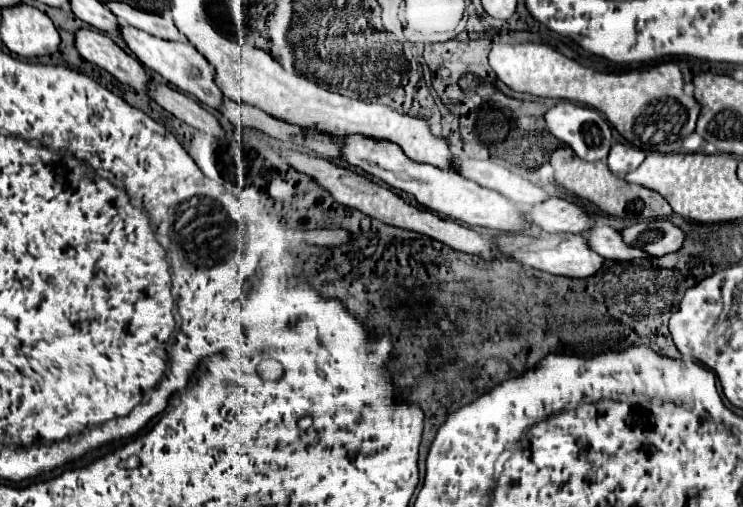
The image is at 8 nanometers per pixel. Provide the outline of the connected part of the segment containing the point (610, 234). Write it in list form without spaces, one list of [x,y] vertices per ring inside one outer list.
[[[596,225],[596,229],[592,229],[592,233],[588,233],[588,245],[592,245],[592,249],[596,249],[596,253],[600,253],[602,257],[612,259],[612,261],[652,259],[652,255],[648,255],[646,251],[626,245],[620,231],[612,229],[610,225]]]

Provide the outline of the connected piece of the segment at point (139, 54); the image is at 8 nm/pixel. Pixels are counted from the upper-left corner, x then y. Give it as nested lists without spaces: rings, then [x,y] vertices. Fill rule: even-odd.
[[[120,25],[118,33],[122,35],[126,47],[134,53],[134,57],[150,71],[162,75],[168,83],[172,83],[174,87],[178,87],[180,91],[194,95],[200,103],[216,109],[216,105],[220,105],[220,97],[224,97],[220,93],[220,89],[216,89],[216,81],[212,79],[212,67],[208,65],[208,61],[204,61],[204,57],[200,57],[200,53],[196,53],[196,49],[192,49],[192,45],[188,43],[180,43],[180,41],[164,41],[158,39],[150,33],[144,31],[136,31],[130,25]]]

